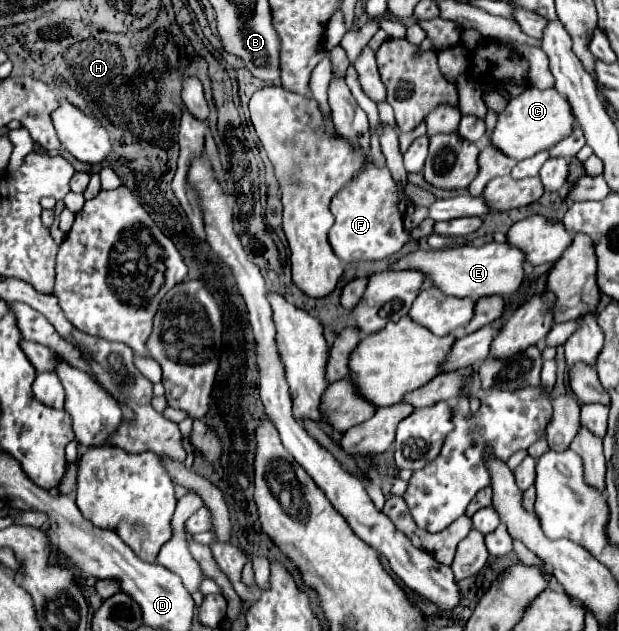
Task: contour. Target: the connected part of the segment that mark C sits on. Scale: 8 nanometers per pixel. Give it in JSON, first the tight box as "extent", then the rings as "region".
{"extent":[490,87,576,161],"region":[[[530,87],[524,93],[510,99],[508,107],[502,111],[502,115],[498,115],[498,125],[490,137],[490,143],[500,147],[500,151],[504,151],[508,157],[522,161],[566,139],[574,131],[574,123],[576,119],[572,107],[564,95],[560,95],[556,89],[540,91]]]}

